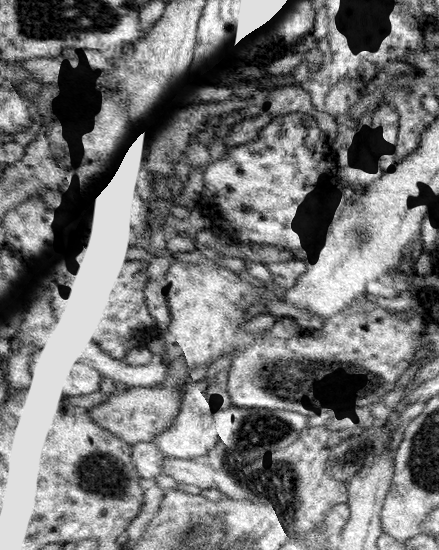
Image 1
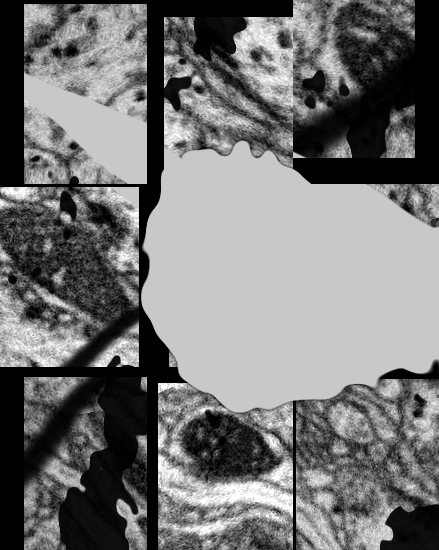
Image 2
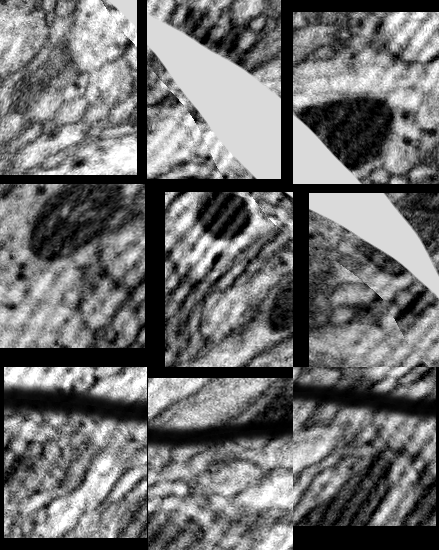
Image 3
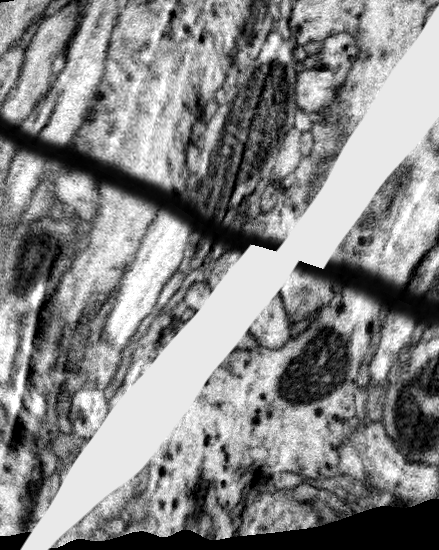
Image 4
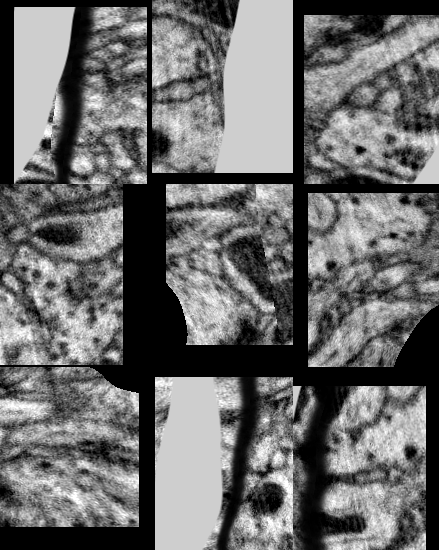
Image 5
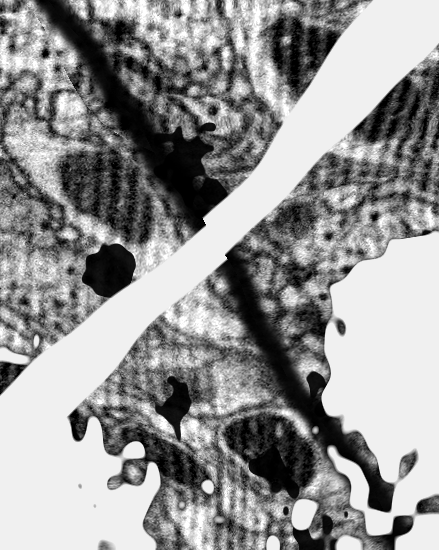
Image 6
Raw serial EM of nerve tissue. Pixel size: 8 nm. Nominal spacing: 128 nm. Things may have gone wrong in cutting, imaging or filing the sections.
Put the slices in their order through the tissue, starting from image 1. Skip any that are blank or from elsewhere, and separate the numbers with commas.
1, 6, 2, 4, 3, 5

